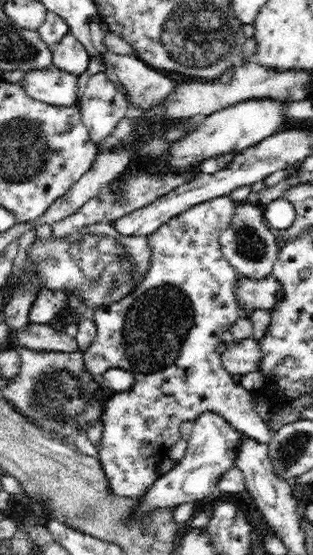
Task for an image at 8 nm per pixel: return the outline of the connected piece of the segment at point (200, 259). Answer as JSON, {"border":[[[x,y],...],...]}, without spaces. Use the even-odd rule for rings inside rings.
{"border":[[[229,195],[218,196],[212,200],[204,201],[193,208],[186,209],[185,212],[178,214],[175,218],[168,220],[162,224],[156,232],[149,236],[149,246],[152,252],[152,260],[150,260],[149,272],[145,278],[137,285],[134,292],[130,292],[128,296],[120,298],[118,302],[110,304],[108,307],[100,307],[94,309],[94,317],[92,321],[96,323],[96,336],[92,345],[83,352],[84,360],[86,360],[87,368],[94,374],[97,381],[101,381],[102,374],[108,372],[110,368],[123,368],[134,375],[134,384],[128,390],[115,392],[112,396],[104,396],[104,408],[102,408],[102,440],[100,446],[97,447],[98,459],[100,464],[106,469],[107,476],[111,481],[111,489],[120,496],[127,497],[142,497],[147,494],[147,491],[157,482],[158,474],[157,467],[162,461],[169,458],[168,450],[174,446],[180,438],[182,438],[179,425],[184,421],[193,421],[202,413],[220,413],[235,429],[238,429],[243,435],[252,437],[256,441],[269,444],[275,435],[274,431],[268,427],[268,421],[265,421],[253,407],[253,397],[250,396],[250,391],[244,389],[235,380],[221,363],[221,356],[216,353],[216,347],[222,343],[222,334],[242,316],[240,303],[236,300],[235,290],[237,284],[238,273],[232,268],[228,260],[225,259],[221,252],[219,238],[225,228],[228,228],[232,222],[233,213],[236,210],[237,203],[234,202]]]}

